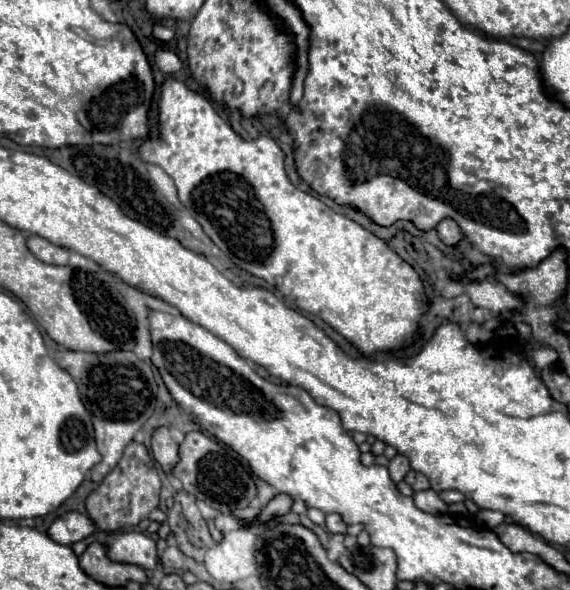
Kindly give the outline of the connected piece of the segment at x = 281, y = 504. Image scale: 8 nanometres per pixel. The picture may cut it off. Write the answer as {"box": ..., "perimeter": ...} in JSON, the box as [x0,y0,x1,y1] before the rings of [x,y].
{"box":[255,494,293,524],"perimeter":[[[277,494],[273,500],[267,502],[267,506],[261,510],[259,518],[255,520],[257,524],[261,522],[269,522],[271,518],[277,518],[277,516],[283,516],[291,510],[291,504],[293,504],[293,498],[287,496],[287,494]]]}

